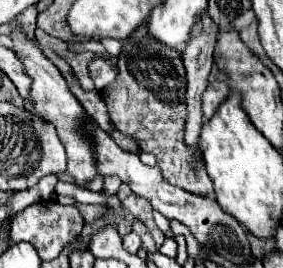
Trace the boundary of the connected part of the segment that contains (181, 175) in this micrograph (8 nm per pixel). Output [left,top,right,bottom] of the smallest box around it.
[101,26,213,196]

